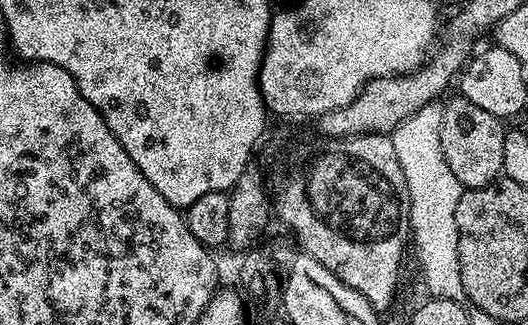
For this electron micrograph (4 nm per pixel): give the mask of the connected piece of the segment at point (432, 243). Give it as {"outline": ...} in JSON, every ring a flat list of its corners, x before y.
{"outline":[[435,102,428,106,420,106,416,114,412,114,400,126,395,128,390,141,396,146,396,158,400,158,400,170,404,170,404,178,410,195,410,230,412,248,418,251,418,264,422,267,422,280,431,297,436,300,447,300,460,305,467,303,464,294,464,282,460,278,460,254,458,253,458,231,456,230,456,202,460,202,463,194,462,183,448,170,448,162,444,158,444,150,440,146,440,122,442,121,442,104]]}

